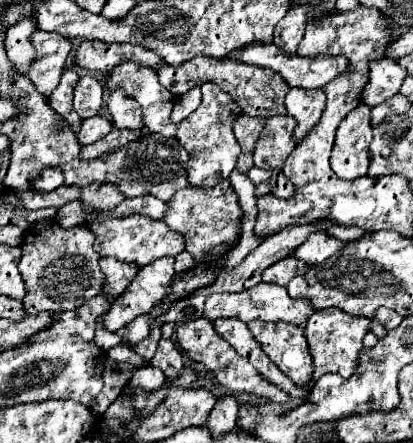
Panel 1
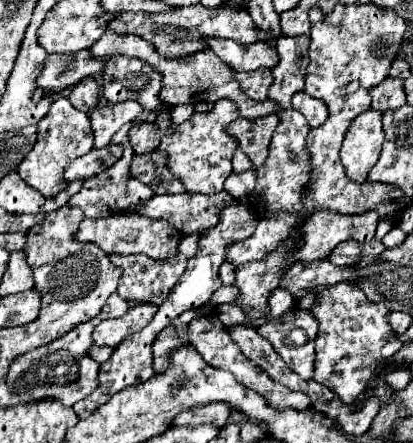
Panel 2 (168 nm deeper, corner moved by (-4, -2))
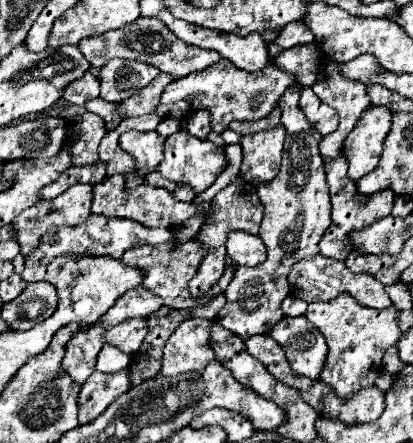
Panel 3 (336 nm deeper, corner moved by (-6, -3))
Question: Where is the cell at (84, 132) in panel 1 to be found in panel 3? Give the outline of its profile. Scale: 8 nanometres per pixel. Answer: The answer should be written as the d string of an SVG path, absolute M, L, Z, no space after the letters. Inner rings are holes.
M161 72L149 86L145 86L135 96L131 96L129 100L119 104L119 116L123 116L123 120L125 120L125 118L135 118L135 116L151 114L155 110L155 104L159 104L159 96L161 96L163 88L171 80L173 80L173 76Z

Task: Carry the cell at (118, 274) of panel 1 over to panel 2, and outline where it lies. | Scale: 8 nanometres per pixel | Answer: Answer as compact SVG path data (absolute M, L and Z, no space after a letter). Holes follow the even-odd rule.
M181 253L175 259L163 259L163 261L151 259L147 255L111 255L109 259L111 263L123 269L123 275L117 287L117 293L123 299L139 301L139 303L155 303L155 305L161 305L167 299L169 291L173 289L173 285L179 281L181 273L185 273L185 267L187 267L187 257Z

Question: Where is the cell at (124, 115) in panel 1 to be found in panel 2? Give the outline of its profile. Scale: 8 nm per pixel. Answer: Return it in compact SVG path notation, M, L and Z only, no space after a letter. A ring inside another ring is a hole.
M143 123L143 125L137 125L133 127L133 131L129 131L129 141L135 149L137 155L145 155L145 153L151 153L159 147L159 129L151 123Z

